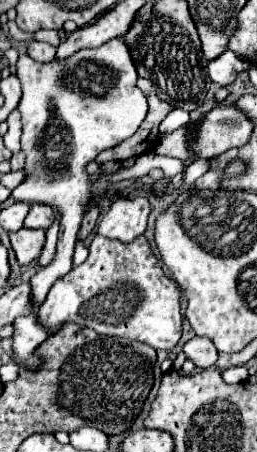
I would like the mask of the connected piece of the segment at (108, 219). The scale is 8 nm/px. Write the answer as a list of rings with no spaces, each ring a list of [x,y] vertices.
[[[118,198],[108,214],[98,224],[98,234],[104,238],[132,242],[146,230],[150,202],[146,198]]]

